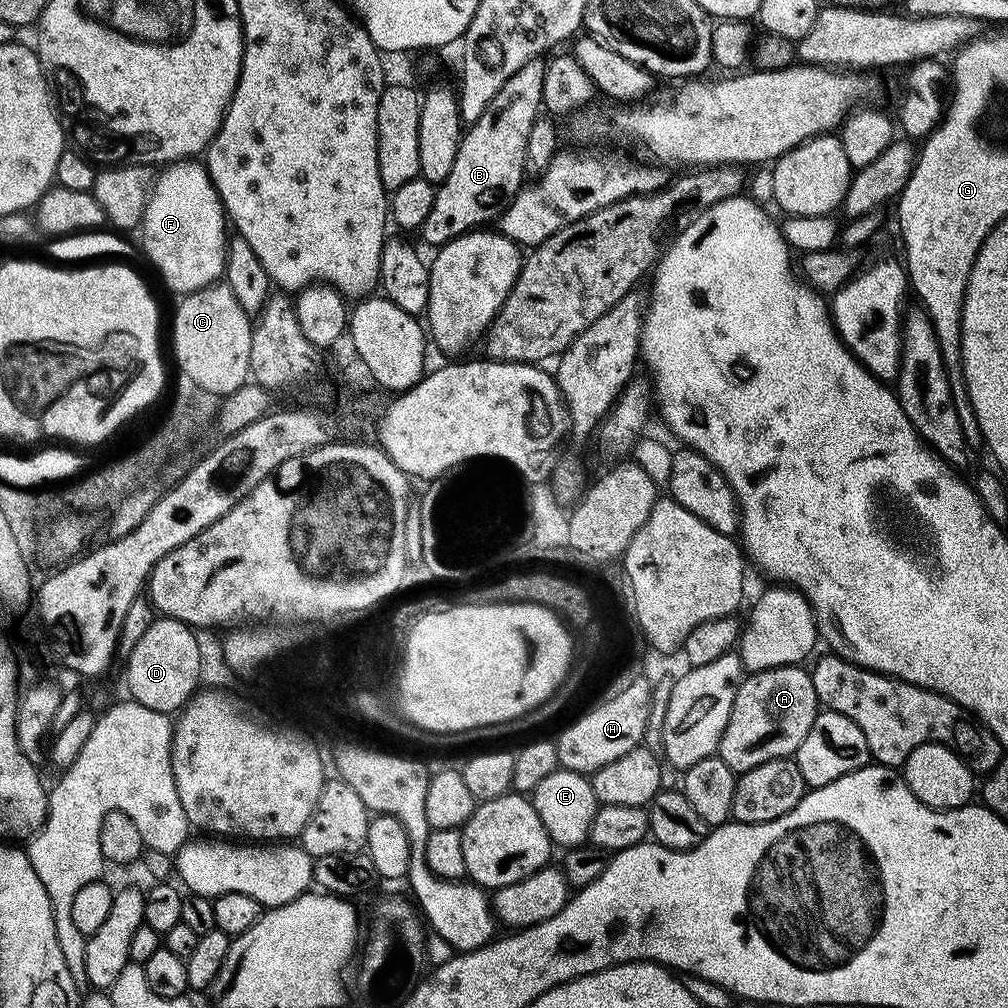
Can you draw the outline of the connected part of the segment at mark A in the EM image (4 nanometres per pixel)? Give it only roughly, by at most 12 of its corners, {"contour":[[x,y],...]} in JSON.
{"contour":[[812,673],[740,681],[718,755],[734,773],[795,757],[818,711]]}

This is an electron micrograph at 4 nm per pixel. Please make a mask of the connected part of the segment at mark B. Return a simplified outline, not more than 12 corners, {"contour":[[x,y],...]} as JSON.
{"contour":[[526,61],[461,135],[418,235],[479,229],[526,180],[545,61]]}

